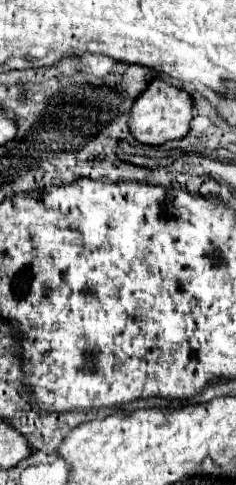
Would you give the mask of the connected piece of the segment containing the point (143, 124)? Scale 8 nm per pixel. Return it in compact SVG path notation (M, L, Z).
M152 79L148 87L136 97L130 113L128 113L128 129L134 139L142 145L162 145L172 139L182 139L190 131L192 121L192 97L162 79Z

